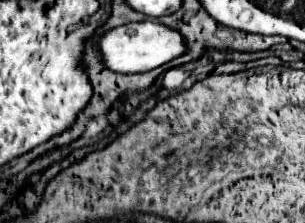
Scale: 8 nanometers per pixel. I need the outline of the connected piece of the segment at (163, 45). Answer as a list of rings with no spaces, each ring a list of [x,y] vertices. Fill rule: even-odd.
[[[134,22],[134,24],[126,24],[120,28],[114,28],[110,32],[106,32],[100,38],[100,50],[102,50],[102,58],[104,64],[110,66],[112,72],[122,72],[122,74],[142,74],[148,70],[154,70],[182,54],[188,52],[186,40],[182,38],[180,30],[170,28],[162,22]]]

